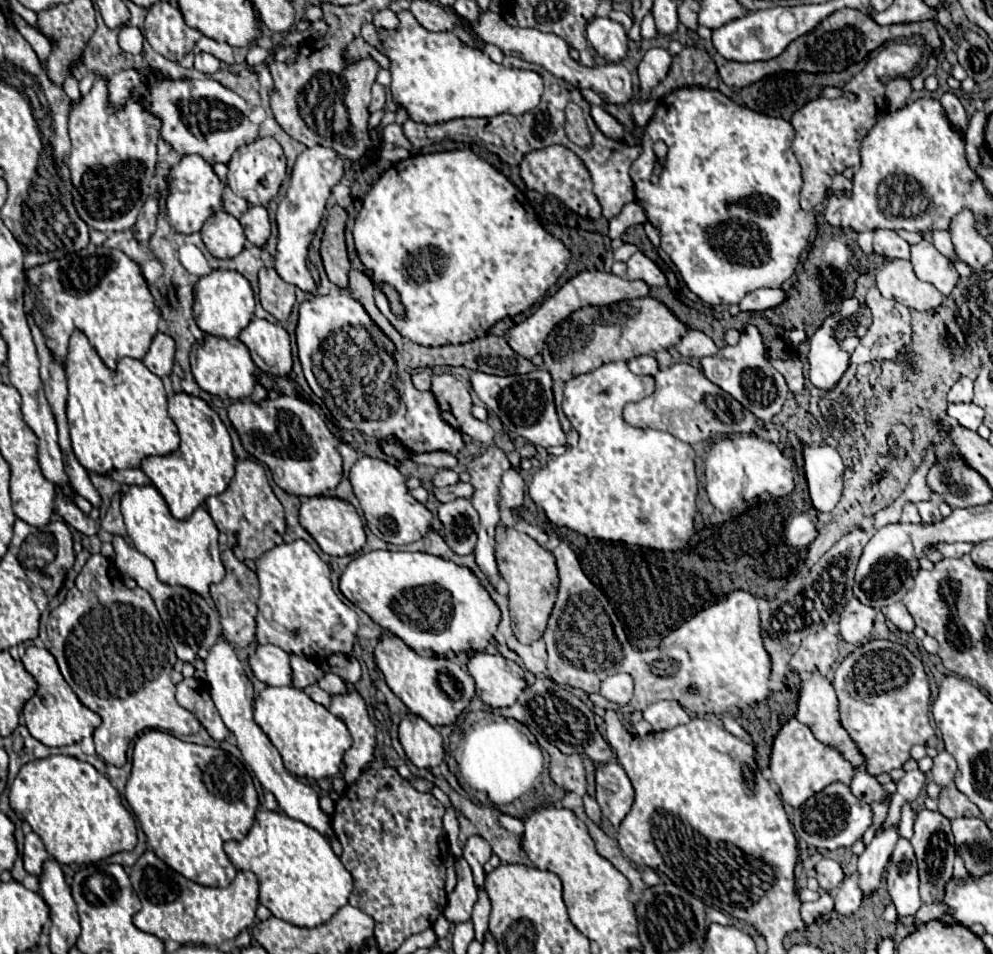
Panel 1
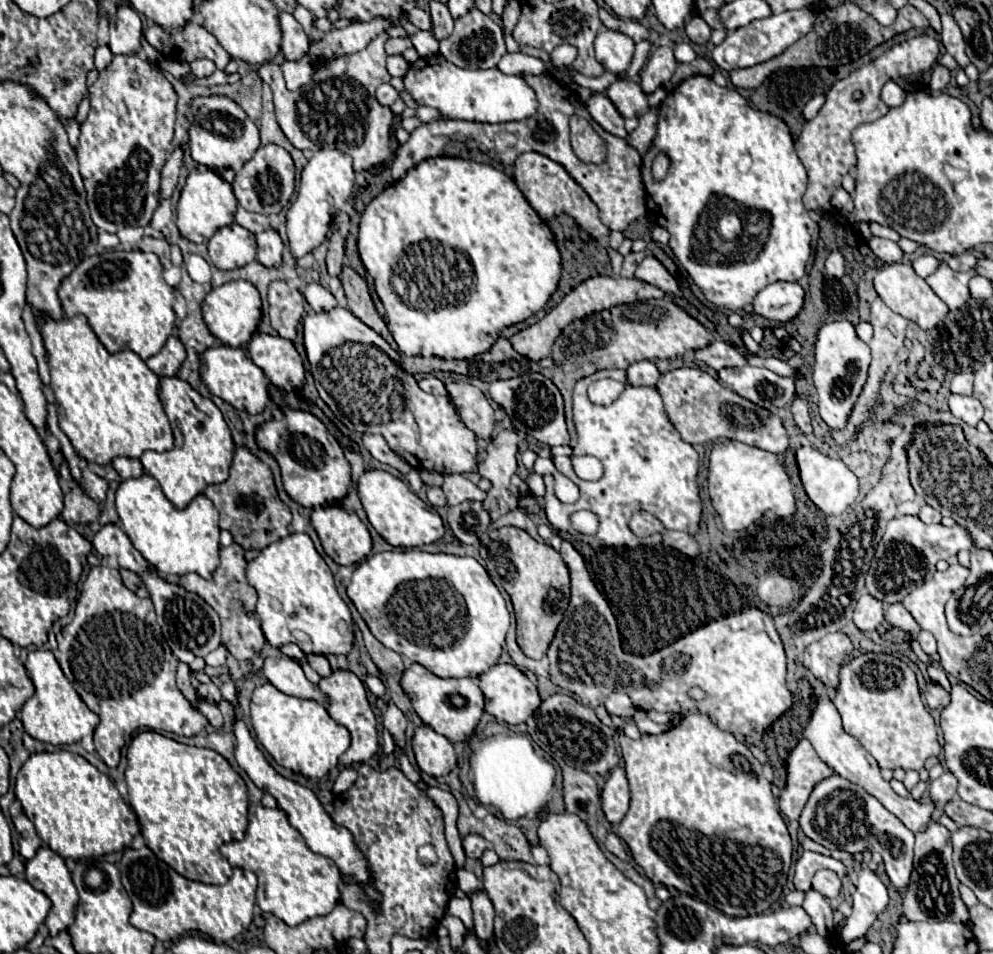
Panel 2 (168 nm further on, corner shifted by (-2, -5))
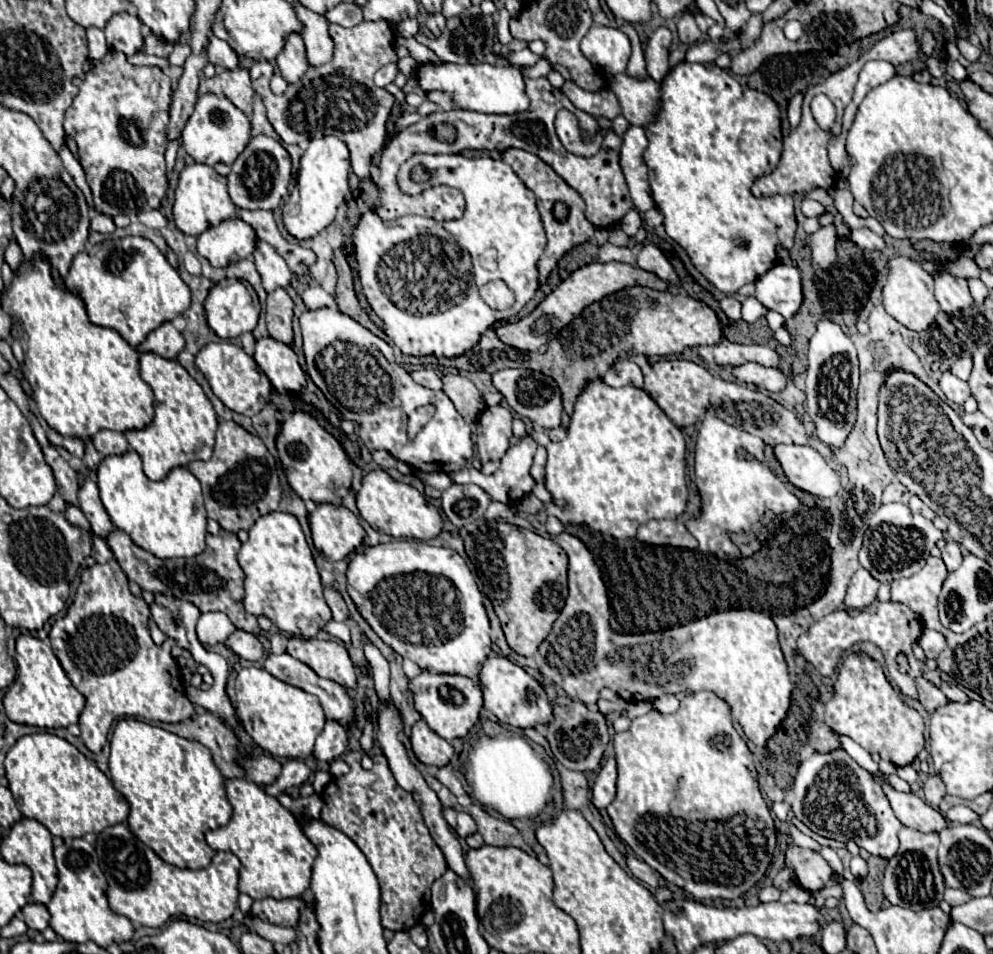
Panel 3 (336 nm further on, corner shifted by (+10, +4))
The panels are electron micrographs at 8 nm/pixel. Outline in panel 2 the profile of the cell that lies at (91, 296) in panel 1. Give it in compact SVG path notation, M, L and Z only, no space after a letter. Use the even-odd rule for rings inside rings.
M111 250L85 258L59 286L63 306L71 306L71 316L85 316L99 342L109 354L131 350L141 360L155 356L175 326L173 288L161 276L155 254L141 250Z

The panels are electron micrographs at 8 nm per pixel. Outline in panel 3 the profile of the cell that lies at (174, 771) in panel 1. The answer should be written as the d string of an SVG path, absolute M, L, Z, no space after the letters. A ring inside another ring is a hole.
M133 717L119 719L111 737L109 771L113 787L131 805L129 829L147 847L175 867L203 869L211 863L215 851L205 843L201 825L227 825L233 809L225 795L225 779L201 743Z

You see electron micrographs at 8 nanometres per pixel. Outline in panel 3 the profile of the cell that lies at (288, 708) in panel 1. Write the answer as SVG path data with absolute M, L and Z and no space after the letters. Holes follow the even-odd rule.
M245 667L235 679L235 709L253 741L273 757L305 759L313 753L317 735L323 731L325 713L319 699L299 687L279 681L261 667Z

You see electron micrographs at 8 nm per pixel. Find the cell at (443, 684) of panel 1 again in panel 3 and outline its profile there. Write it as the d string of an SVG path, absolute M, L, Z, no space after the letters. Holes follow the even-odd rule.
M423 671L419 677L411 679L411 691L413 691L415 709L427 721L427 725L447 741L455 737L465 737L473 729L473 725L479 721L479 713L483 707L481 687L477 681L469 677L433 675L429 671Z

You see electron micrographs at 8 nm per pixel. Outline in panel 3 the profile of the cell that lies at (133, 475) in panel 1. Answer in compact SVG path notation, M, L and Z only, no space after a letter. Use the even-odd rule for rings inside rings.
M99 429L93 435L93 445L95 449L107 457L107 455L121 455L129 449L129 443L121 431L111 431L111 429Z

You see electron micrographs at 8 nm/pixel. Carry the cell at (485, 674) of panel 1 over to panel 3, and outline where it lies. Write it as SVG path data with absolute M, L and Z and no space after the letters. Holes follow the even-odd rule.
M489 657L481 669L479 683L483 689L485 709L491 711L501 723L511 727L535 727L535 725L549 725L553 721L553 703L547 697L541 683L531 677L523 667L511 663L505 657Z

